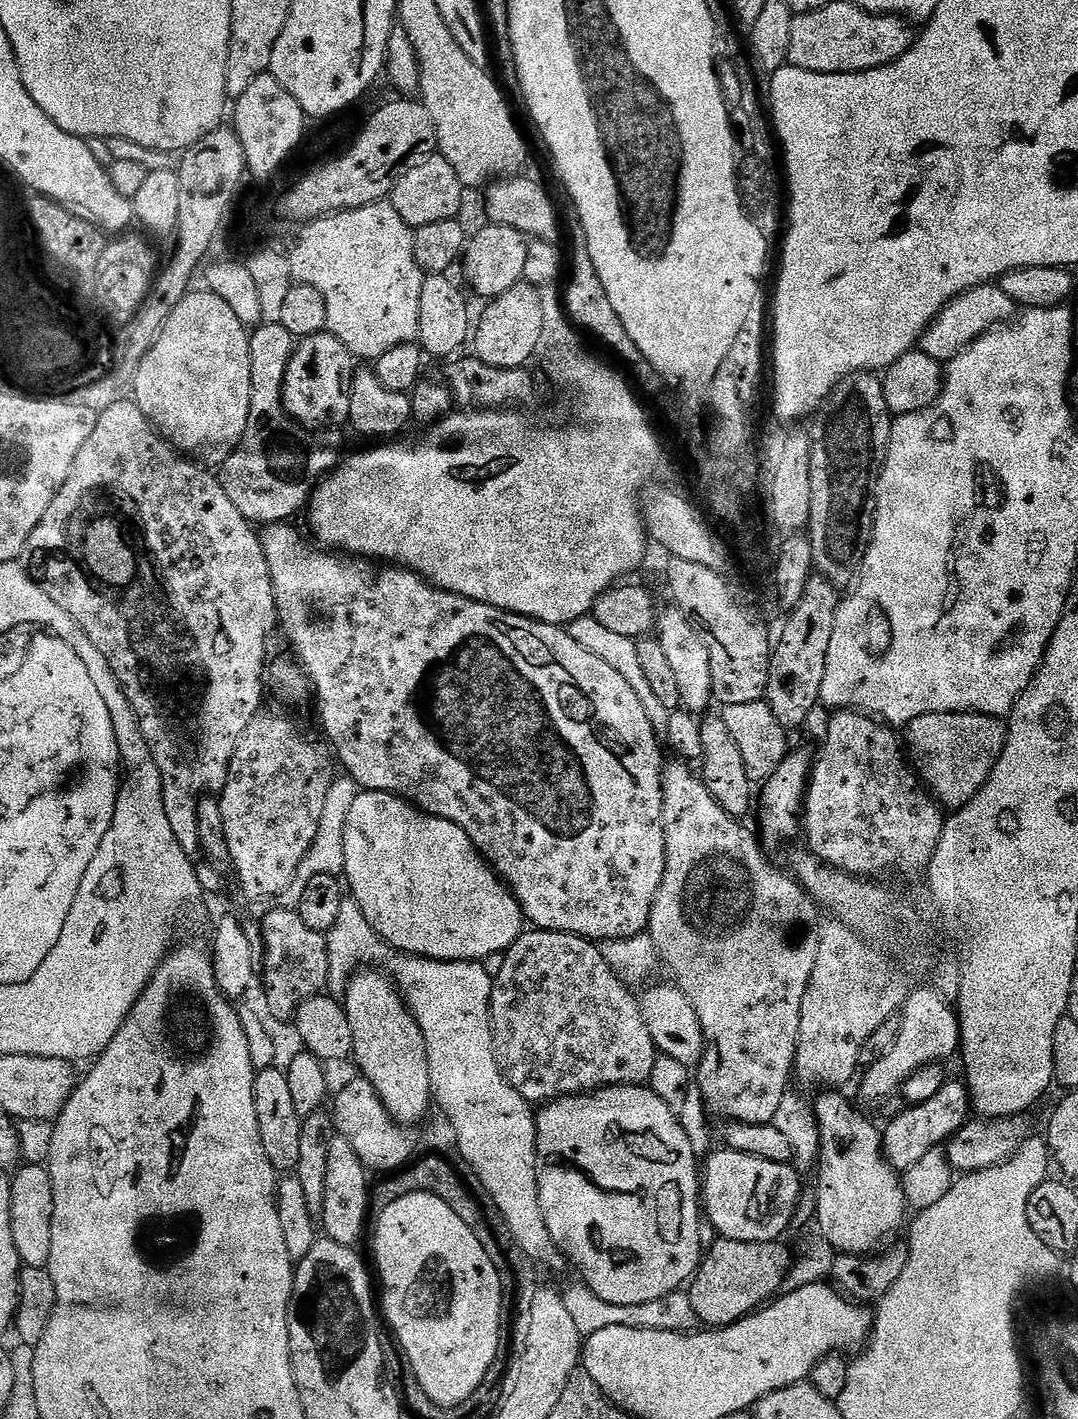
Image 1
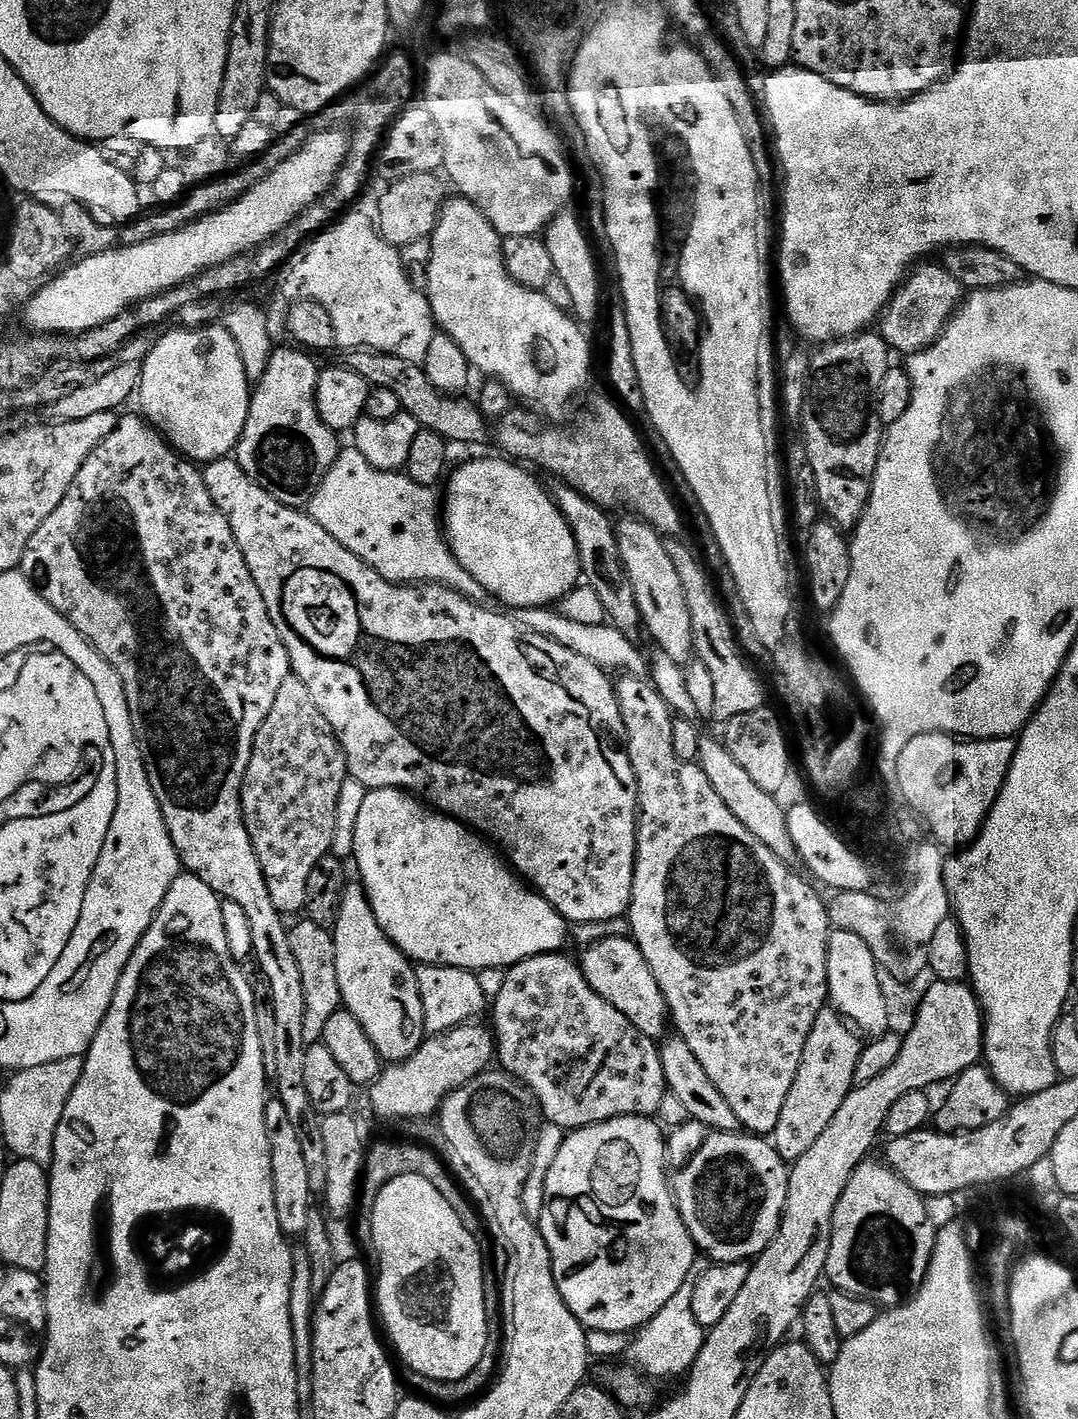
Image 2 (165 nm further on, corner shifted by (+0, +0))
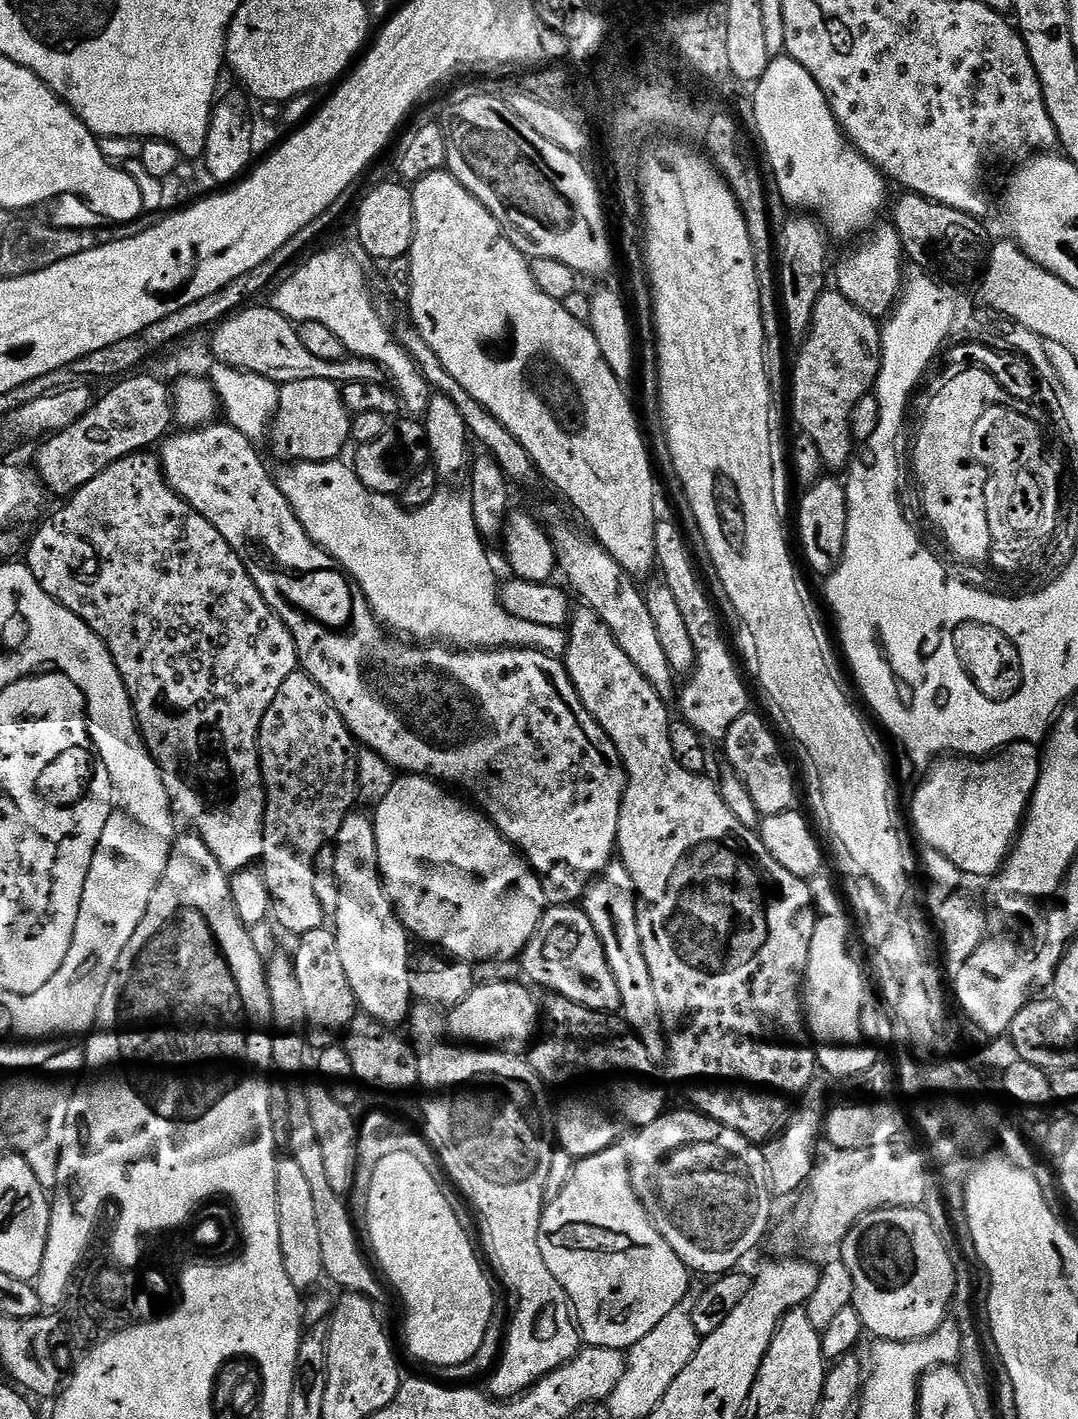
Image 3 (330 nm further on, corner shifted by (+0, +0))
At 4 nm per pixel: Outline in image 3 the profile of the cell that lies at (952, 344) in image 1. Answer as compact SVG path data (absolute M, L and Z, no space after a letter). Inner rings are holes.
M880 222L867 234L859 237L860 245L852 248L840 261L835 261L835 291L840 292L858 310L873 318L884 318L895 308L906 283L906 257L898 238L898 230L891 222Z

